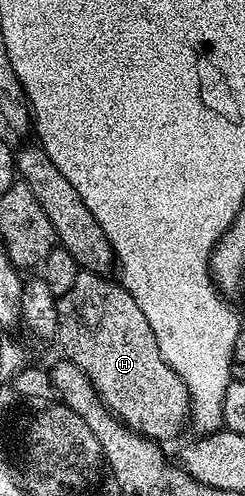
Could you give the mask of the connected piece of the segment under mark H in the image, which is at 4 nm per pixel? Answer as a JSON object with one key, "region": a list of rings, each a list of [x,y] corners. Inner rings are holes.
{"region":[[[88,271],[78,272],[75,284],[72,285],[71,291],[67,291],[62,297],[57,298],[57,335],[55,338],[56,344],[61,344],[61,349],[66,358],[74,361],[80,369],[85,372],[87,379],[91,379],[91,383],[95,387],[95,391],[101,397],[101,402],[106,405],[109,412],[121,421],[124,425],[134,429],[136,433],[140,433],[142,437],[149,438],[150,441],[158,443],[166,443],[172,437],[177,437],[181,433],[181,428],[187,425],[191,417],[191,406],[189,403],[189,392],[187,387],[179,375],[175,375],[175,371],[171,371],[171,367],[163,359],[163,355],[159,355],[159,343],[155,343],[155,331],[151,331],[151,323],[147,323],[147,315],[143,315],[143,311],[139,311],[139,303],[135,303],[135,299],[125,289],[124,285],[116,280],[108,281],[108,276],[100,273],[90,273]]]}

